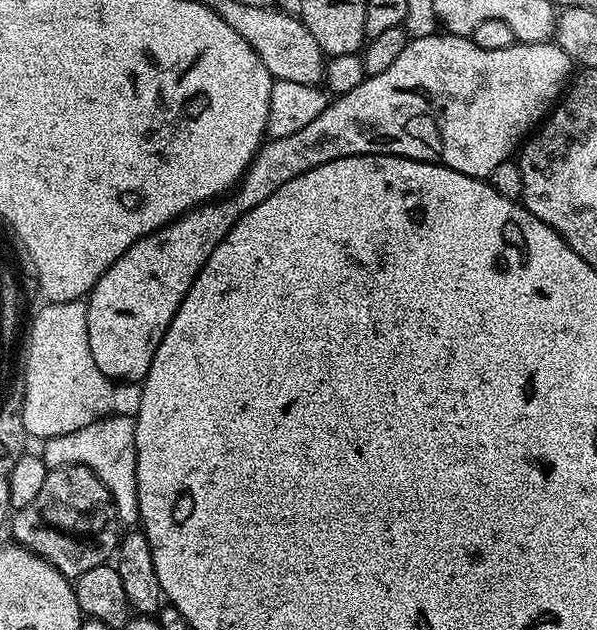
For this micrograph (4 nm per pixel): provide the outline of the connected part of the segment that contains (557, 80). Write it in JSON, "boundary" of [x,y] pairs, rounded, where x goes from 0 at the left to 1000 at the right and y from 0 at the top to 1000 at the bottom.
{"boundary":[[[730,51],[710,60],[687,62],[665,95],[660,95],[658,102],[653,102],[645,114],[637,114],[630,119],[613,119],[608,130],[598,133],[598,140],[591,140],[591,146],[578,146],[566,151],[559,159],[549,160],[546,171],[538,178],[538,184],[531,184],[531,190],[523,190],[521,195],[511,197],[511,203],[504,203],[504,210],[497,210],[491,216],[454,219],[442,224],[436,230],[432,241],[427,243],[427,252],[422,254],[420,262],[415,263],[412,273],[407,275],[405,283],[397,290],[400,310],[395,314],[374,311],[365,317],[355,319],[352,324],[322,330],[313,338],[303,341],[302,346],[288,346],[268,365],[258,365],[256,370],[246,371],[236,381],[224,384],[162,444],[162,451],[144,475],[146,500],[149,502],[149,559],[156,559],[156,571],[162,576],[162,584],[169,584],[169,590],[176,597],[203,606],[231,608],[235,603],[245,600],[250,590],[250,578],[256,578],[256,565],[263,559],[263,546],[270,546],[270,540],[276,533],[276,527],[283,521],[283,514],[290,508],[290,502],[296,495],[303,476],[310,476],[310,470],[317,463],[323,444],[337,432],[343,413],[350,413],[357,394],[363,394],[363,387],[370,387],[370,381],[377,381],[377,375],[390,362],[390,356],[400,348],[402,340],[417,337],[430,324],[437,324],[437,317],[451,317],[451,311],[457,311],[457,305],[464,305],[464,298],[471,298],[471,292],[484,292],[484,286],[491,286],[491,279],[504,279],[504,273],[518,273],[518,267],[531,267],[551,254],[571,254],[578,248],[598,248],[600,244],[663,244],[668,251],[690,251],[700,257],[730,257],[735,263],[750,263],[779,279],[792,279],[794,283],[807,283],[811,286],[821,284],[826,267],[832,267],[832,260],[851,256],[864,243],[871,227],[921,183],[926,170],[935,163],[940,151],[945,148],[953,125],[958,122],[956,110],[960,110],[960,100],[956,90],[935,70],[923,63],[915,67],[864,65],[861,68],[863,73],[801,73],[799,68],[789,65],[796,63],[782,57],[750,54],[747,51]]]}

